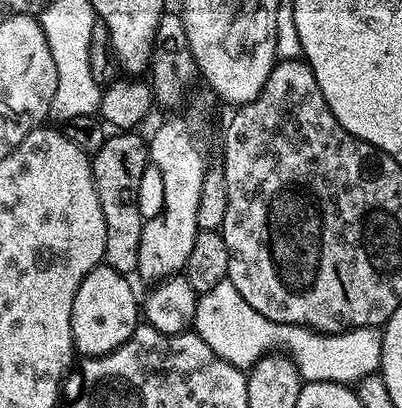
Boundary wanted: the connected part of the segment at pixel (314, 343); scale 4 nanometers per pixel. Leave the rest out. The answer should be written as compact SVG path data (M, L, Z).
M223 280L214 290L203 293L198 302L194 331L226 362L241 370L251 369L264 356L283 354L300 371L301 381L355 385L380 367L381 333L374 328L353 328L351 332L314 332L297 324L279 324L254 310L230 281Z

